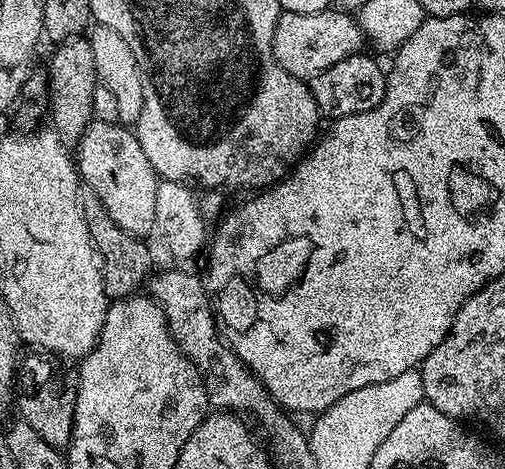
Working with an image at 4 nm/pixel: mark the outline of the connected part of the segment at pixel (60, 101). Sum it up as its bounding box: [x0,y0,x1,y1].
[46,36,98,147]

